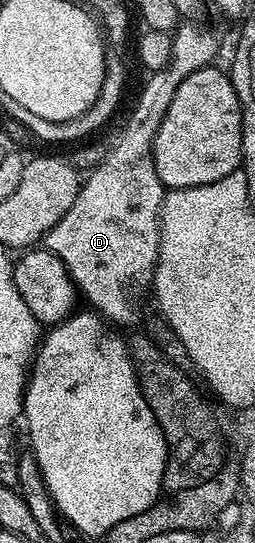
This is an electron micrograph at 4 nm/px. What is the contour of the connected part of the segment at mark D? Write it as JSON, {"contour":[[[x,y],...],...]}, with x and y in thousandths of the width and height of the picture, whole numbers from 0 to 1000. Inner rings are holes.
{"contour":[[[725,39],[675,59],[678,105],[655,122],[604,131],[584,147],[553,160],[537,184],[522,190],[522,206],[475,241],[475,250],[443,263],[443,274],[416,276],[412,293],[329,324],[318,352],[294,363],[294,378],[247,392],[247,400],[180,429],[169,442],[173,460],[227,470],[369,575],[392,576],[431,597],[463,595],[475,602],[522,602],[553,587],[553,549],[588,534],[600,505],[616,494],[616,475],[631,457],[631,379],[647,368],[651,346],[608,319],[600,295],[600,262],[608,245],[655,201],[671,197],[671,179],[686,164],[784,123],[816,123],[851,101],[851,64],[820,50],[769,50],[757,39]]]}

